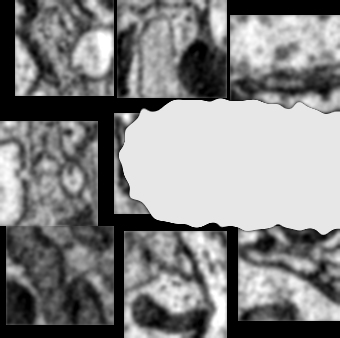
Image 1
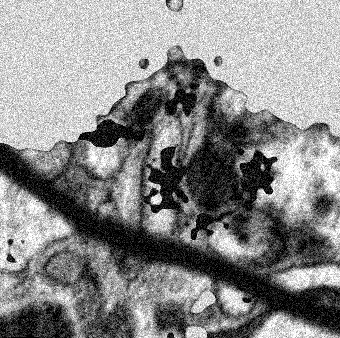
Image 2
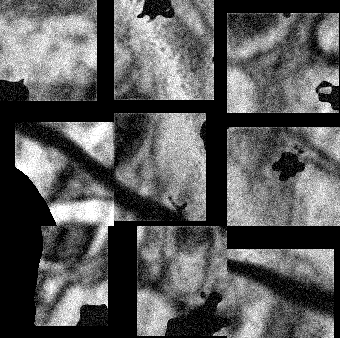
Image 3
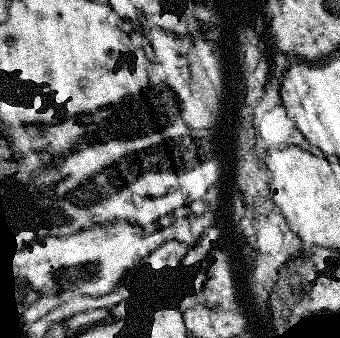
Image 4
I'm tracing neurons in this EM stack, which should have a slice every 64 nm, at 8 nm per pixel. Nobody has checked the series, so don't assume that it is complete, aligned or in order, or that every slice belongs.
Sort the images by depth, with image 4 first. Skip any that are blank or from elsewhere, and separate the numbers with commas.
4, 1, 3, 2

